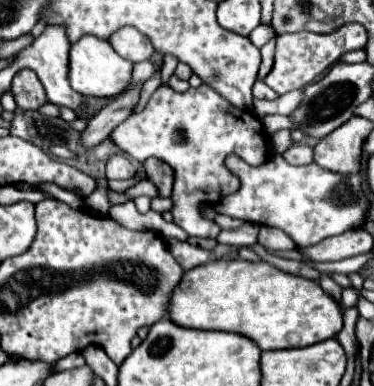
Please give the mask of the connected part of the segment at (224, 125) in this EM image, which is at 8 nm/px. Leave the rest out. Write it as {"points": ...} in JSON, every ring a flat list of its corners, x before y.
{"points":[[202,83,196,89,190,87,186,93,178,93,166,85,158,87,146,107,120,123,112,131,110,139,126,155,132,155,138,161,156,157,172,167,172,217,174,223,192,237,218,237,220,227,214,221,204,221,198,207,214,207,240,187,240,179,226,169,224,157,234,153,240,155,248,165,262,165,268,159,268,137,258,117,254,117,250,111,232,107,208,83]]}

